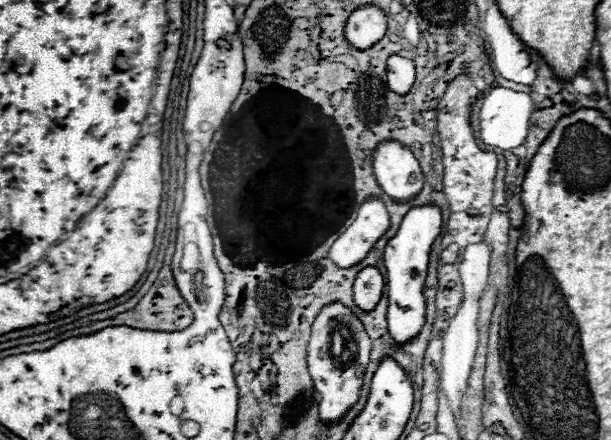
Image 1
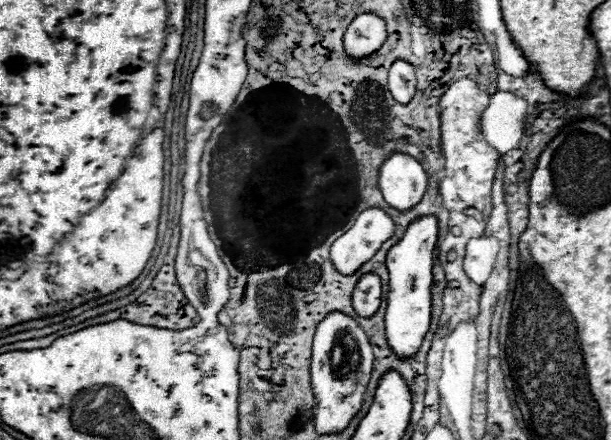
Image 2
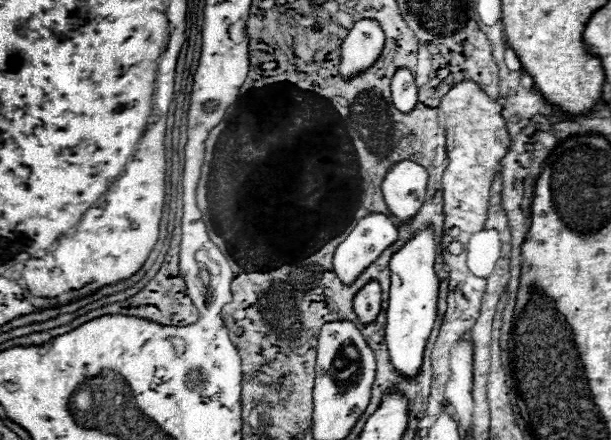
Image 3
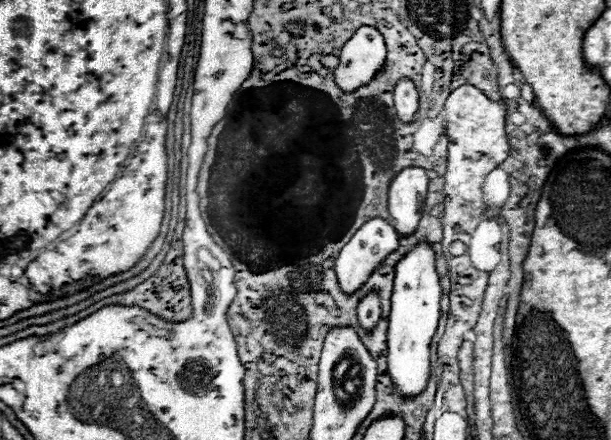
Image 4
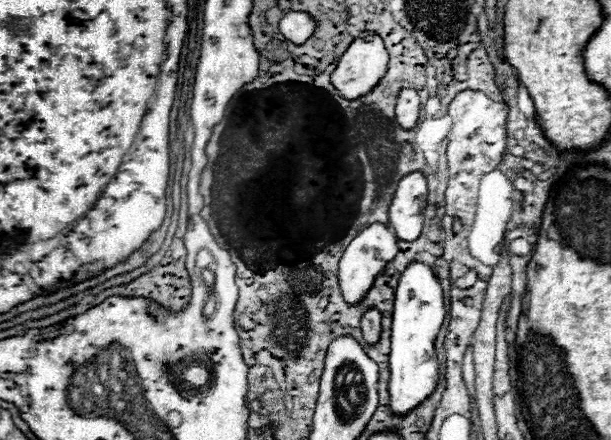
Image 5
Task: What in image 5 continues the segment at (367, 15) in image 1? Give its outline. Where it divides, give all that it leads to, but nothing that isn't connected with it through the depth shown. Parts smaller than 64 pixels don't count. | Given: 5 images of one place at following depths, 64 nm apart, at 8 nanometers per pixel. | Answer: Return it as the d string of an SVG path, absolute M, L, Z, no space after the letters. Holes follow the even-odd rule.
M360 32L340 56L332 72L334 88L348 100L370 92L386 72L388 52L382 38L374 32Z

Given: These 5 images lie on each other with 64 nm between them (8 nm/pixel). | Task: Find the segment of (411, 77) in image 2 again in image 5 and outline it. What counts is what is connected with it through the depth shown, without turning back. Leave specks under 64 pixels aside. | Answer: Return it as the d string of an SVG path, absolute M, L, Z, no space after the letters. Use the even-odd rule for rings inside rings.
M402 88L398 92L398 102L396 102L396 120L398 124L408 130L414 128L420 118L420 98L418 92L412 88Z

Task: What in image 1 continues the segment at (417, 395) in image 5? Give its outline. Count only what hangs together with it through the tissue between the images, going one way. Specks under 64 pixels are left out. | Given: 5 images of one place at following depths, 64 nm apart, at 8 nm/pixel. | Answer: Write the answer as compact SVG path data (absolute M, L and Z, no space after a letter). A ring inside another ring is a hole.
M436 204L414 206L402 218L398 232L388 240L384 248L384 264L388 270L388 332L394 340L406 342L416 336L424 324L426 300L422 296L424 278L428 268L428 256L432 242L440 234L442 212Z

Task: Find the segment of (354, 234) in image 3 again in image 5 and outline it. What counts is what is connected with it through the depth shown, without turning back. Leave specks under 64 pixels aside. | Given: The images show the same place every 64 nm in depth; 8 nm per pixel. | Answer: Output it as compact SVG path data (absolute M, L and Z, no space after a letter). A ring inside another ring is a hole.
M376 222L370 224L368 228L364 228L344 250L340 264L338 264L338 282L340 282L340 290L346 302L356 304L358 300L364 298L364 294L370 290L370 286L374 284L376 276L382 272L382 268L386 266L386 262L390 262L396 252L398 252L398 238L394 236L392 228Z

